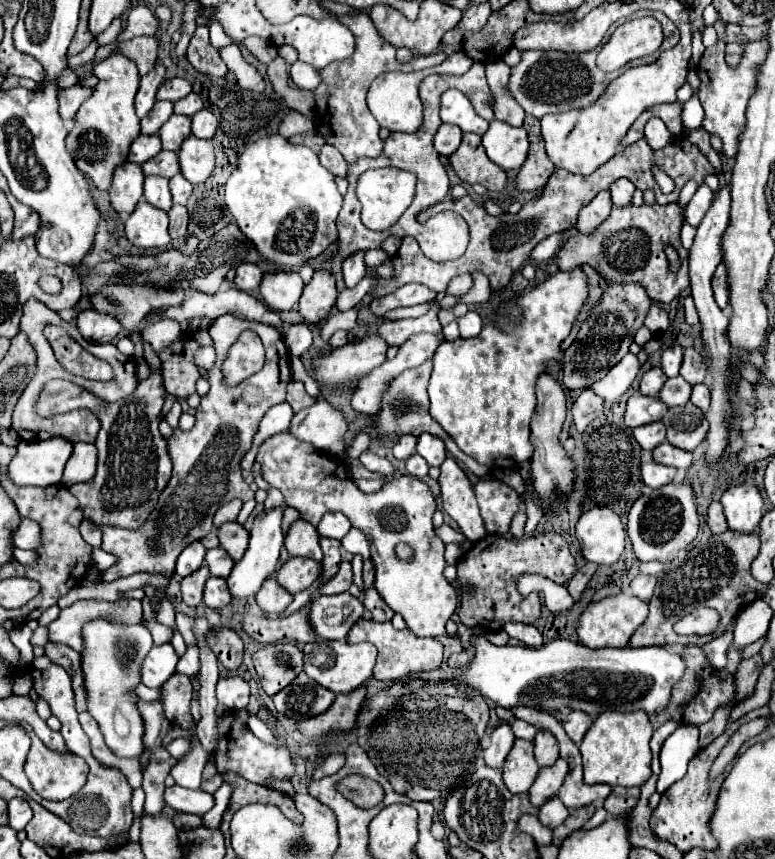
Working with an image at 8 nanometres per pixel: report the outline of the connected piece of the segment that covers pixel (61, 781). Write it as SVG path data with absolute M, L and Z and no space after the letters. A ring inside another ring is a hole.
M23 722L23 726L26 726L27 733L32 736L31 749L25 760L25 774L27 774L33 790L45 800L65 800L65 798L77 794L85 786L87 774L89 774L89 766L85 764L85 760L75 754L59 754L59 752L49 750L27 722Z

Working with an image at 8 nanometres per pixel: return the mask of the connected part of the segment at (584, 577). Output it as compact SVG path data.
M585 564L581 570L577 570L577 574L571 578L571 582L567 584L567 590L569 590L569 594L571 594L571 598L577 602L577 600L581 600L581 594L583 594L583 590L585 590L585 586L589 584L589 580L591 580L591 576L593 576L593 572L597 570L597 564Z

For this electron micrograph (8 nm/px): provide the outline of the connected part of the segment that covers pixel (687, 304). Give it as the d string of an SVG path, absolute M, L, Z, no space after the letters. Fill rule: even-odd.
M691 295L687 296L683 301L683 308L685 313L685 322L687 324L697 324L697 310L695 310L694 301Z

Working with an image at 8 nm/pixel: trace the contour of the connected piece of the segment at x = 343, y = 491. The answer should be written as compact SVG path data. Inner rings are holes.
M287 432L269 438L259 448L257 462L263 468L263 478L273 488L283 492L285 506L297 508L303 520L317 526L325 512L341 512L349 518L351 526L365 532L373 550L375 588L381 598L403 616L413 634L433 638L447 634L445 624L457 608L457 590L443 576L445 544L433 532L431 518L437 506L429 486L423 480L401 476L383 484L383 488L375 494L363 494L347 476L345 466L341 466L333 456L315 454L311 444L299 442ZM399 542L411 546L411 560L397 558L395 546Z

